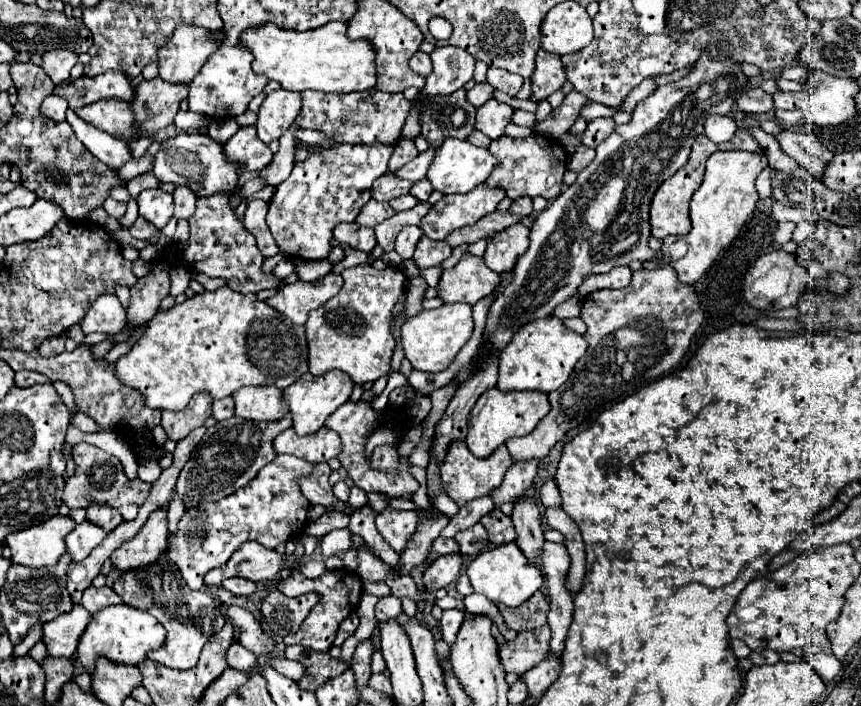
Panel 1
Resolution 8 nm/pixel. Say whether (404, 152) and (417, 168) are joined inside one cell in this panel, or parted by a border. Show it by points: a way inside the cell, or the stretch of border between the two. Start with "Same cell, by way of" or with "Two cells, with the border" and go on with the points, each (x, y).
Two cells, with the border (388, 171), (397, 171), (405, 166), (407, 162), (411, 162), (420, 153)

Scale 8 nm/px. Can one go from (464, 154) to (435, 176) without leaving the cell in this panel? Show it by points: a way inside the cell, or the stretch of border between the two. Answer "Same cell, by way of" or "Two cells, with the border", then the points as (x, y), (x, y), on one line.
Same cell, by way of (468, 157), (452, 168)

